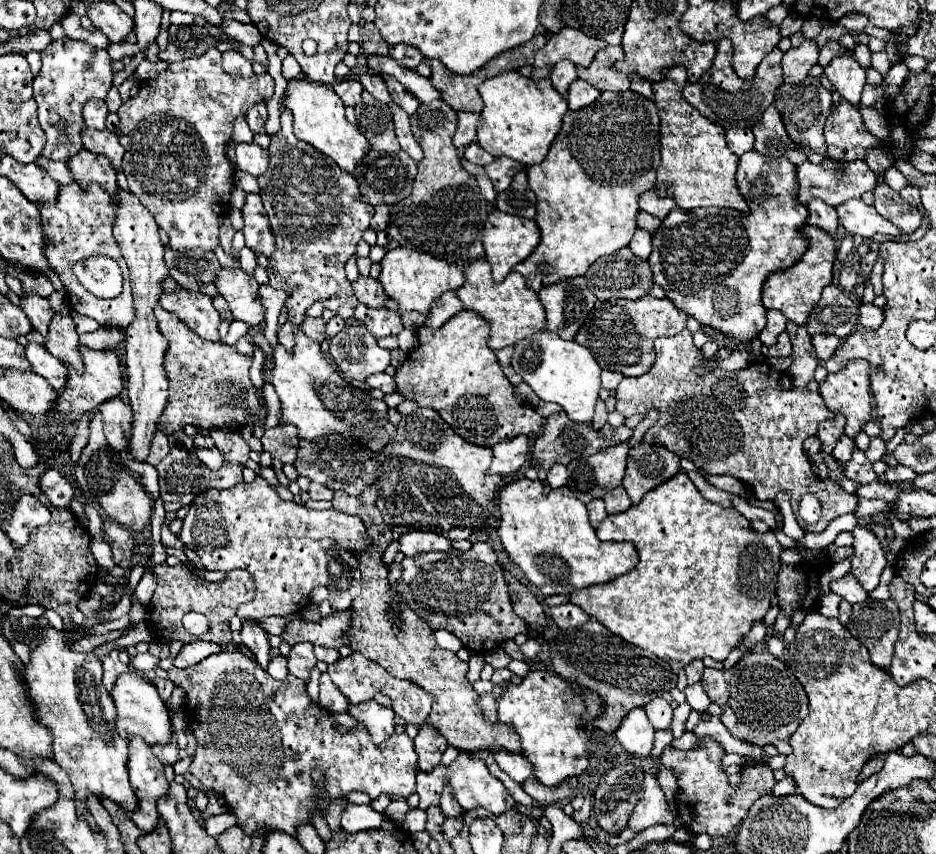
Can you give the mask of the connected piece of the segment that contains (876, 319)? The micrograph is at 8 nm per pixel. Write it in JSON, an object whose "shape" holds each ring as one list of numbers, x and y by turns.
{"shape":[[860,305,860,323,866,329,878,329,884,319,884,311,876,305]]}

